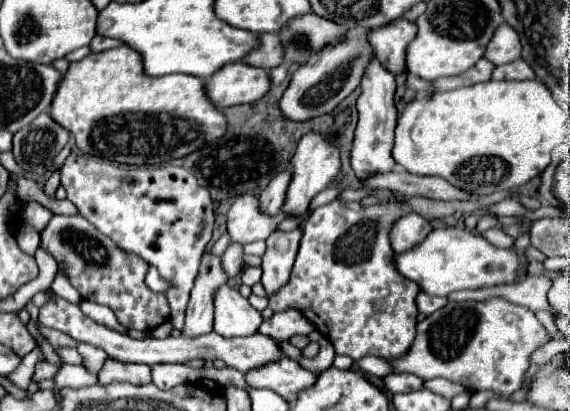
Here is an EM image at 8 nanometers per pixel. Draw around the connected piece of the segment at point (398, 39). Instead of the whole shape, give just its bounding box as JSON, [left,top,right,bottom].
[369,18,417,74]

